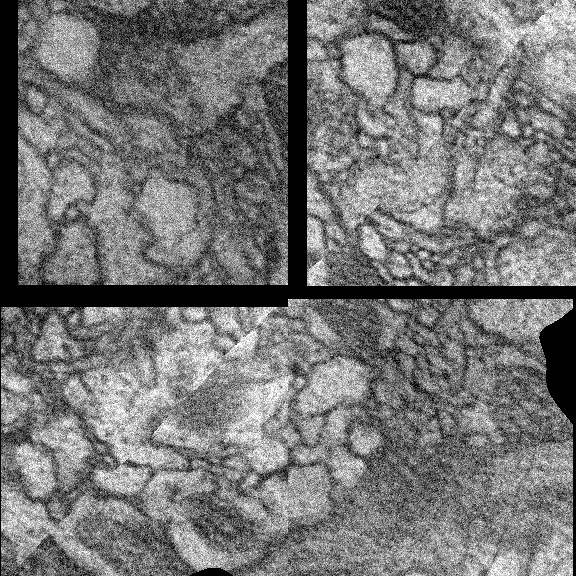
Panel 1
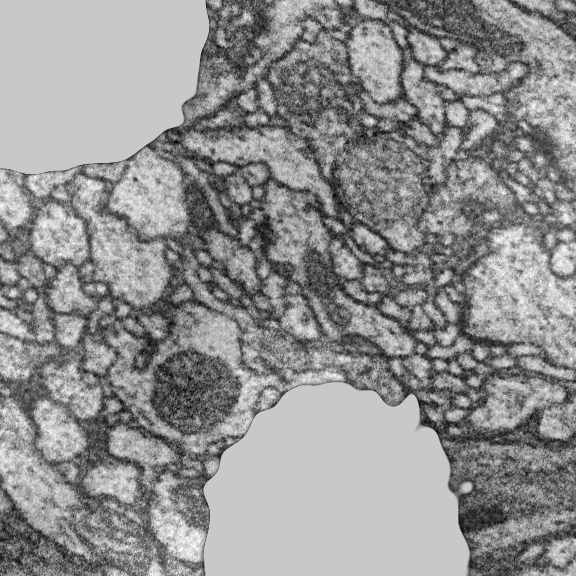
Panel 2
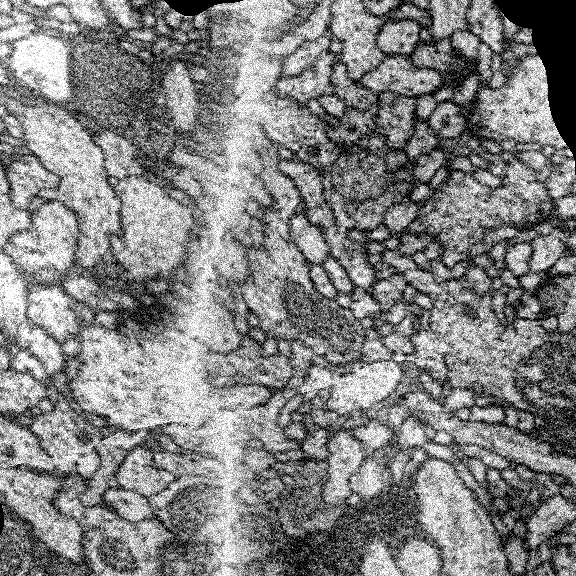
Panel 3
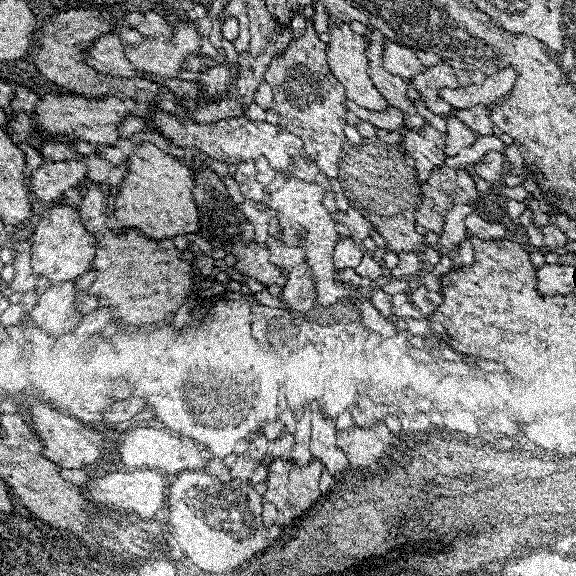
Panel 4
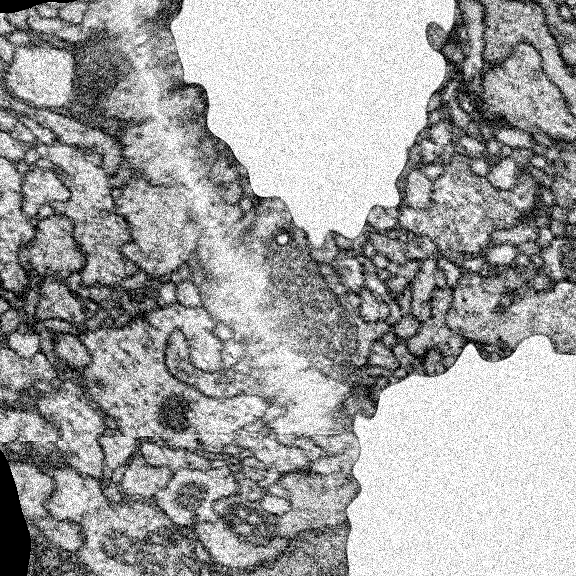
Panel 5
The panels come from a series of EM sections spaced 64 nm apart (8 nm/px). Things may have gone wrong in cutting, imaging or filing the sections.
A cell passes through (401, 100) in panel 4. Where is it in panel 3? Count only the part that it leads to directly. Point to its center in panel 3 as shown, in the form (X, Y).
(424, 141)

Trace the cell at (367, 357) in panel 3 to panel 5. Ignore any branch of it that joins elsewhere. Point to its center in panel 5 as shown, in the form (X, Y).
(381, 357)

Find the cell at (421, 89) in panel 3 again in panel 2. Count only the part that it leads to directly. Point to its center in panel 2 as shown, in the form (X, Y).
(462, 84)

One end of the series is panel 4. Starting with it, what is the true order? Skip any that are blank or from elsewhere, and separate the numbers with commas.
4, 2, 1, 5, 3

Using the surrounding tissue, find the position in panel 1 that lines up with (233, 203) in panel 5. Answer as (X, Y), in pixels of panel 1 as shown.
(259, 226)

